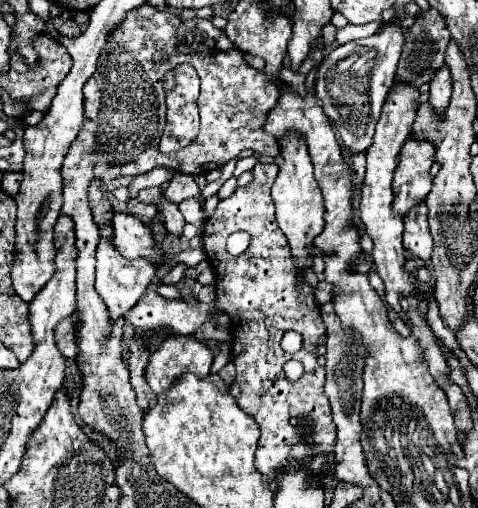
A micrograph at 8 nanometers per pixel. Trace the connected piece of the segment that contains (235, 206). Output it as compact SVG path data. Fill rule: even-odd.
M258 163L254 167L254 179L244 185L238 187L228 199L220 201L214 215L210 217L210 221L204 225L204 233L202 233L202 243L204 243L204 251L210 259L212 269L216 271L216 301L206 305L206 303L186 303L186 301L178 301L178 299L164 299L160 297L154 289L148 289L142 299L138 299L136 307L130 309L130 315L126 315L126 321L138 329L144 331L162 331L168 329L170 333L176 335L186 335L186 333L194 333L206 319L206 315L212 309L220 309L224 311L230 319L230 333L232 333L232 361L236 365L236 379L230 385L232 395L236 397L238 405L252 415L258 425L260 425L260 441L258 441L258 451L256 451L256 467L270 479L270 489L276 491L276 467L280 467L286 461L292 461L294 457L310 457L310 451L314 453L314 457L310 457L310 465L308 469L318 477L326 475L326 461L334 451L334 443L336 443L336 425L332 421L332 409L328 403L328 397L324 393L324 367L318 365L316 359L316 347L318 347L318 339L324 335L324 323L320 319L320 307L314 303L312 299L312 291L306 285L296 285L296 265L294 265L294 257L290 255L290 245L286 235L282 235L276 217L274 217L274 201L270 197L270 187L274 183L278 175L278 167L274 163L266 165L266 163ZM236 231L246 231L252 235L250 247L234 257L226 251L226 239L236 233ZM286 331L298 331L302 335L302 349L294 355L282 351L280 341L284 337ZM296 359L304 365L304 375L298 381L288 381L286 375L282 373L282 367L286 361ZM308 415L310 423L314 425L312 435L308 435L308 443L302 443L298 429L294 425L290 425L290 421L294 417L302 417Z

